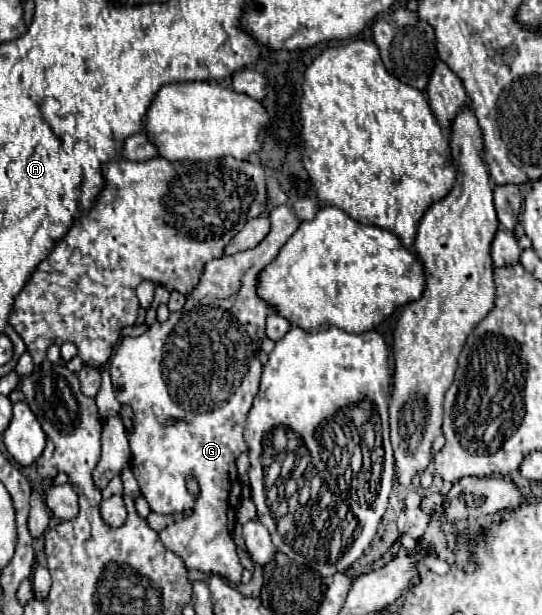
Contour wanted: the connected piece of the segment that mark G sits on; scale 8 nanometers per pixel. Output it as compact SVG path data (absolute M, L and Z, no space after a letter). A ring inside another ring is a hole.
M280 205L280 207L274 207L268 215L270 219L270 233L254 247L254 249L248 249L248 251L240 251L240 253L234 253L230 257L218 257L216 261L208 261L204 265L204 273L198 281L198 285L194 287L194 291L188 295L188 301L184 305L182 311L176 311L176 313L170 313L168 321L160 323L156 321L144 335L140 337L124 337L114 353L114 357L110 359L110 373L112 373L112 385L114 385L114 393L116 393L116 399L124 405L130 405L132 411L134 411L134 425L132 429L128 431L128 441L130 441L130 451L132 451L132 473L140 485L140 491L144 495L144 499L148 501L150 509L154 513L176 513L176 511L192 511L190 515L186 515L182 521L180 521L180 527L166 527L164 531L160 531L160 539L162 543L166 545L166 549L174 551L186 565L186 569L198 569L202 573L214 573L214 575L220 575L224 579L228 579L230 583L238 585L240 583L240 575L242 575L242 565L238 561L238 555L236 555L236 545L232 541L232 529L234 529L234 523L236 523L236 515L232 509L236 509L236 505L240 503L240 483L238 483L238 471L236 471L236 457L240 453L246 451L246 443L244 443L244 437L242 437L242 431L244 431L244 423L246 423L246 417L248 417L248 411L252 407L252 401L258 393L258 383L260 383L260 375L262 375L262 363L258 361L258 353L260 351L260 341L262 341L262 333L264 333L264 327L266 327L266 317L268 317L268 311L270 307L256 295L256 283L258 283L258 275L260 271L274 261L274 257L278 255L280 247L290 239L290 235L298 229L300 221L296 221L296 217L292 217L292 211L288 209L288 205ZM188 355L198 355L198 363L194 365L194 357L190 357L190 365L188 365ZM168 419L176 419L174 425L164 425ZM188 477L194 477L198 481L198 487L200 487L200 493L198 497L192 497L186 489L186 479Z

